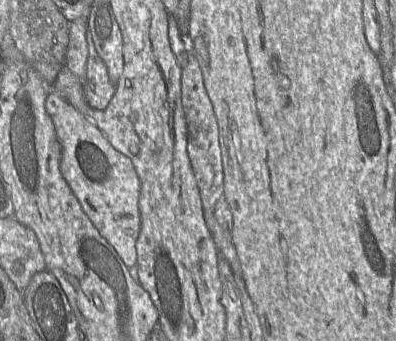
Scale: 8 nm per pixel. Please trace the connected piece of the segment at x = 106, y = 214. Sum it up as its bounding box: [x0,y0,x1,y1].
[45,91,141,268]

